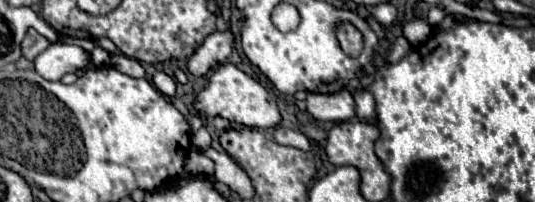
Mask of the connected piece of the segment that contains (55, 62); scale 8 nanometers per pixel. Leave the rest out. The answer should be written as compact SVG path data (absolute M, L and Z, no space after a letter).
M51 43L35 57L35 71L49 81L59 81L65 73L77 73L85 67L91 67L91 53L77 45Z

